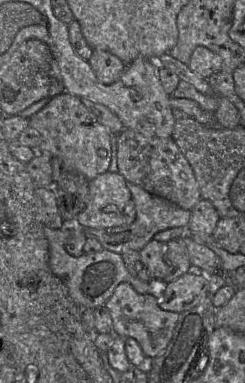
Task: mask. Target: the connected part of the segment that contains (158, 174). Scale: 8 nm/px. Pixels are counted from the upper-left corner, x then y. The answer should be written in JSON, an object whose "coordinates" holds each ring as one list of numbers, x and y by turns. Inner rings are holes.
{"coordinates":[[132,129,117,135,118,173,147,192,165,198,185,210,201,200,194,171,172,137,145,136]]}

